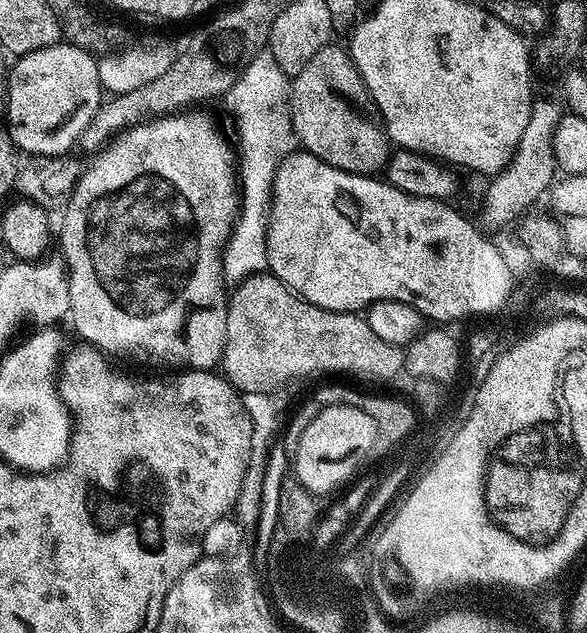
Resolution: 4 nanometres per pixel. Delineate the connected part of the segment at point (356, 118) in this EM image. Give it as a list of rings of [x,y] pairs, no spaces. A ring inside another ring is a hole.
[[[337,42],[325,44],[320,50],[316,50],[308,66],[293,73],[290,82],[290,117],[299,145],[328,166],[357,176],[374,176],[390,163],[392,145],[378,110],[374,107],[374,100],[364,86],[364,78],[360,78],[349,51],[343,45],[341,48]]]

